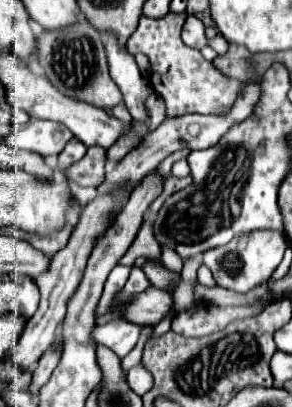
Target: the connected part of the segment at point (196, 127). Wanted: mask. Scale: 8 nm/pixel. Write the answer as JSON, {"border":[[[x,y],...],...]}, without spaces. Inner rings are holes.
{"border":[[[246,84],[246,88],[242,90],[242,94],[238,96],[234,108],[228,114],[222,116],[202,116],[202,114],[186,114],[186,116],[178,116],[178,118],[166,118],[156,130],[152,130],[146,140],[142,142],[142,146],[134,148],[132,152],[128,152],[110,172],[106,172],[104,182],[98,186],[98,196],[86,204],[80,212],[80,220],[76,224],[76,228],[72,230],[70,242],[66,244],[66,248],[62,248],[60,252],[54,254],[50,270],[40,274],[38,280],[34,280],[40,288],[40,308],[38,312],[26,322],[24,332],[18,340],[18,354],[32,354],[30,360],[34,360],[34,364],[38,362],[38,358],[52,346],[54,338],[58,336],[60,330],[60,322],[64,320],[66,314],[66,302],[72,298],[74,290],[78,288],[84,268],[86,268],[86,260],[96,244],[96,240],[102,236],[102,232],[110,226],[114,214],[118,210],[122,210],[124,202],[128,200],[130,192],[142,182],[142,178],[146,178],[146,174],[154,172],[154,168],[170,154],[182,148],[188,150],[204,150],[214,146],[230,128],[232,124],[238,124],[242,120],[246,120],[252,112],[254,112],[254,104],[258,104],[262,94],[260,84]]]}

